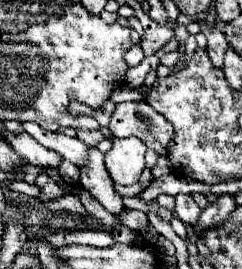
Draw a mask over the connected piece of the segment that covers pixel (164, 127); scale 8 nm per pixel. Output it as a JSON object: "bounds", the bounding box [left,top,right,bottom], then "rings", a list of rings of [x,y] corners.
{"bounds":[109,100,173,154],"rings":[[[145,100],[117,104],[109,122],[109,130],[117,138],[137,136],[147,148],[153,148],[159,154],[167,154],[167,144],[173,138],[171,124]]]}

